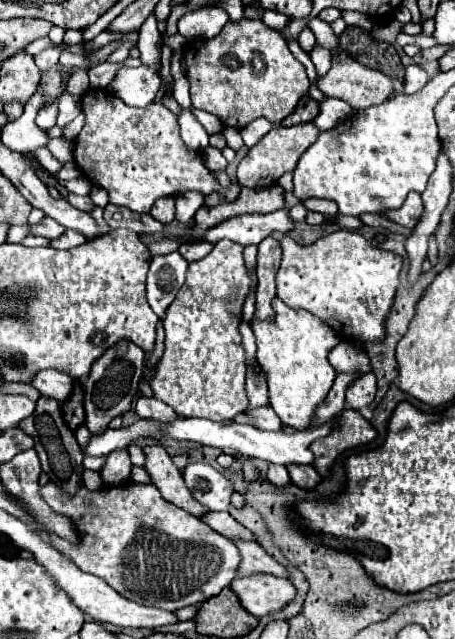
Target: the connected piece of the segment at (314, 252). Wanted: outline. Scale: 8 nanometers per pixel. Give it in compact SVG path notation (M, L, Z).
M335 231L305 247L299 247L291 237L283 237L281 247L283 261L277 273L277 295L289 307L313 313L343 339L355 337L367 343L385 337L385 317L399 285L399 255L375 249L351 231Z

